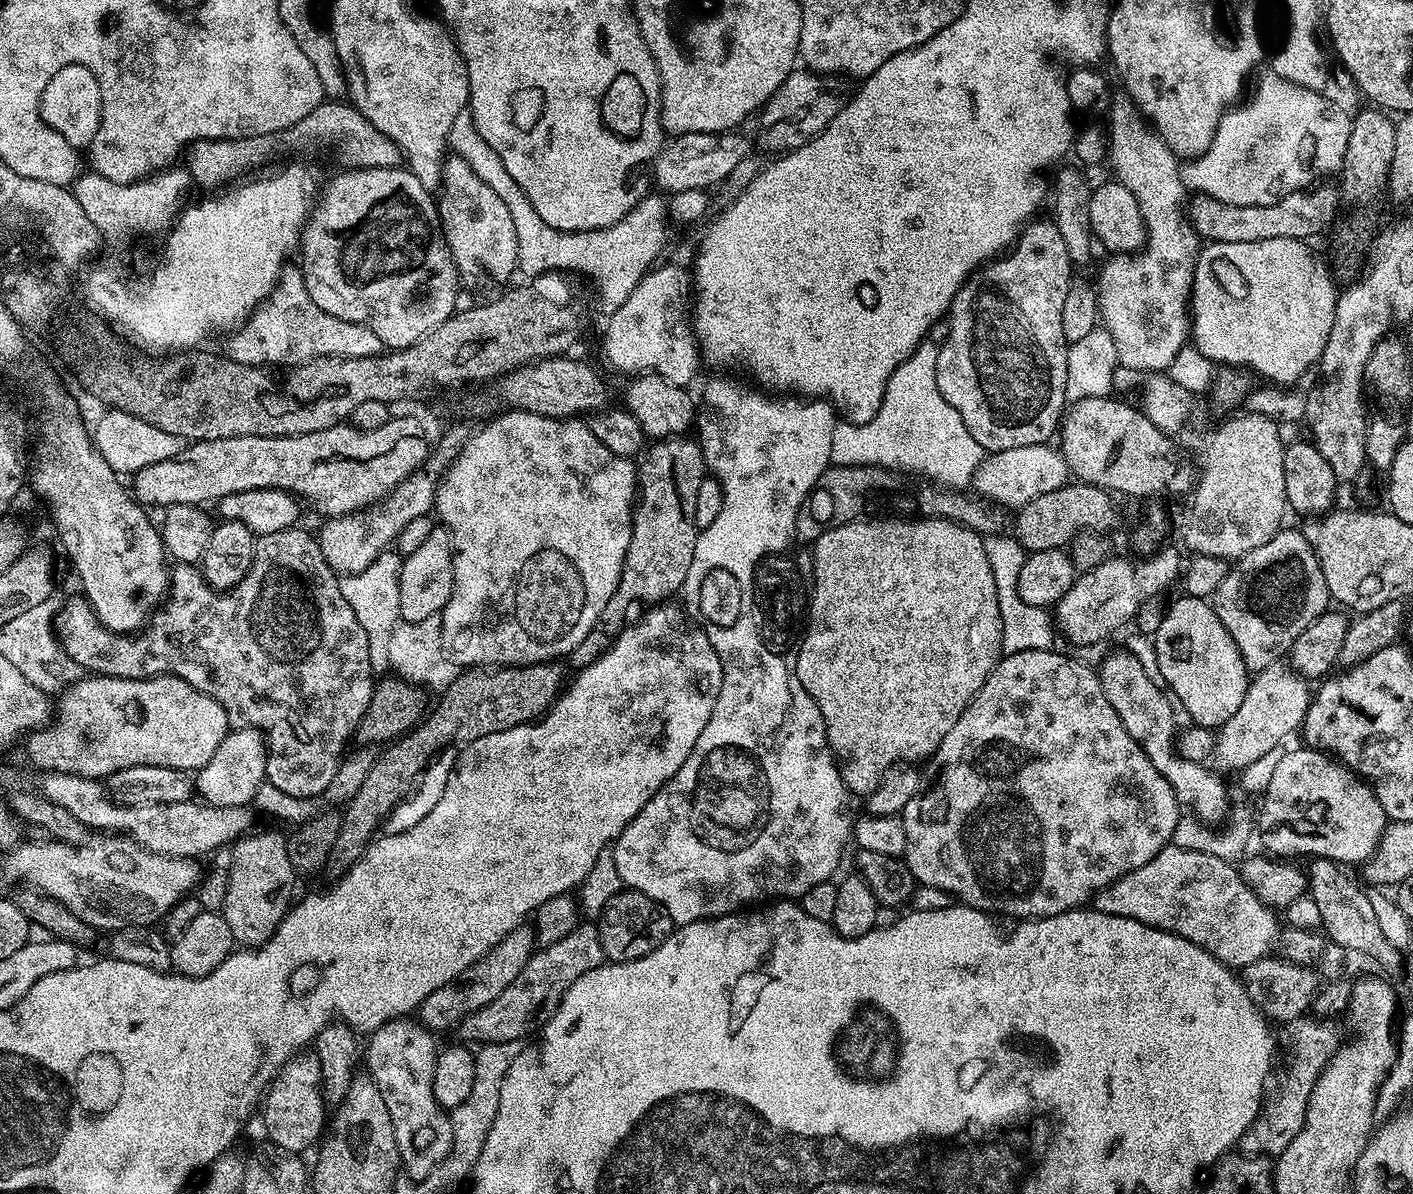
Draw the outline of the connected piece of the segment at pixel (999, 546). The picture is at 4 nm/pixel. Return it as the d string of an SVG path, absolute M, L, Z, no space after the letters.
M990 534L983 539L983 549L990 563L991 574L994 576L995 589L998 590L1000 616L1003 622L1001 653L1013 656L1030 649L1053 649L1058 634L1051 613L1047 609L1032 607L1022 602L1017 594L1018 575L1021 574L1027 553L1015 537L1008 538L1004 535Z

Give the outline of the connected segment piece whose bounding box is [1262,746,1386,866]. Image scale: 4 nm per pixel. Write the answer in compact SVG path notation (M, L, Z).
M1299 747L1272 764L1268 786L1262 792L1262 803L1265 806L1276 806L1272 800L1290 800L1294 796L1308 798L1308 806L1312 804L1326 808L1322 808L1322 818L1326 818L1326 832L1320 836L1324 842L1310 842L1310 848L1302 844L1302 850L1290 850L1290 858L1320 857L1335 861L1340 866L1363 865L1376 853L1386 827L1386 817L1378 798L1352 769L1314 748Z

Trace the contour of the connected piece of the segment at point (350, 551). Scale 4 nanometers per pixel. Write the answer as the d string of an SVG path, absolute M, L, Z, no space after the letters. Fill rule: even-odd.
M417 470L401 482L390 495L369 508L358 508L345 516L333 516L323 521L318 539L326 562L333 570L346 574L362 572L382 552L391 549L402 534L402 526L419 516L427 516L436 503L437 477L425 470Z

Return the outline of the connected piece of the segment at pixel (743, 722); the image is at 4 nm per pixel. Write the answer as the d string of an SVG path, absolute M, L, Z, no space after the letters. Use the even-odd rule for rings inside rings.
M747 623L740 625L738 630L731 632L730 630L717 629L712 631L708 636L710 642L714 646L714 650L718 654L718 658L722 662L724 667L724 677L722 678L722 690L718 694L718 702L714 706L714 710L710 714L710 722L706 722L706 726L700 731L700 738L698 742L694 742L694 750L690 750L690 758L686 758L686 762L682 762L682 766L674 774L674 778L668 783L663 784L658 790L658 794L654 794L654 798L650 798L650 802L646 802L646 806L634 817L626 827L624 831L616 837L614 841L614 847L611 849L612 857L616 863L616 869L620 875L621 885L625 889L641 892L646 894L646 898L654 898L654 902L658 902L663 906L672 919L673 925L679 926L681 924L693 924L695 920L711 920L718 916L726 916L729 914L736 914L741 911L740 904L748 904L751 900L760 900L763 896L772 896L768 898L803 898L806 894L806 890L814 890L814 886L818 886L822 882L832 880L835 877L836 867L840 864L840 859L844 856L844 847L850 844L850 841L854 836L854 815L852 816L852 808L848 805L848 799L850 799L850 793L847 786L844 784L844 779L840 773L840 765L835 756L832 754L832 747L828 745L828 731L824 725L824 719L822 714L818 710L818 706L814 702L814 698L809 692L802 686L802 682L797 678L793 665L789 663L785 657L778 654L772 654L769 651L765 651L765 647L760 645L760 640L757 640L756 629L753 624ZM707 740L740 740L737 744L707 744Z

